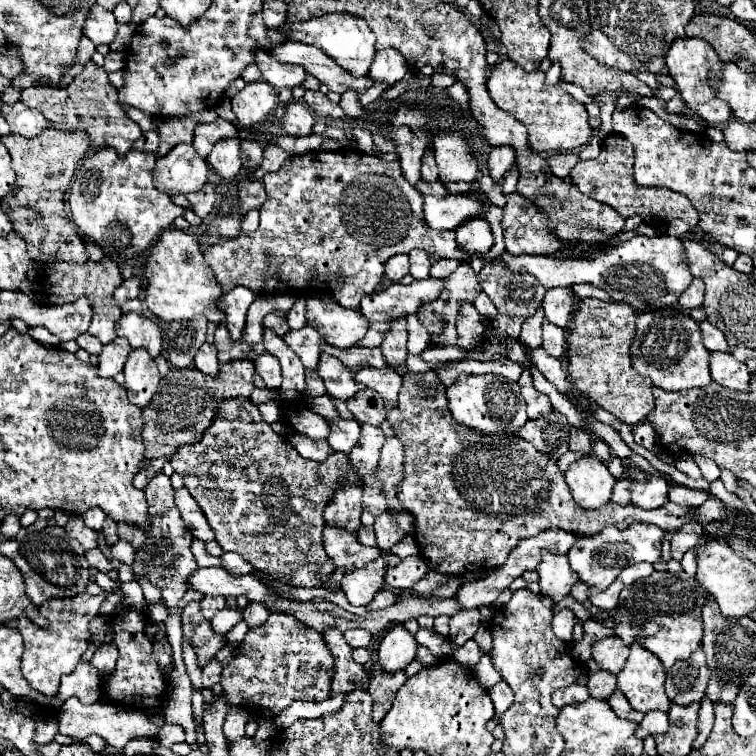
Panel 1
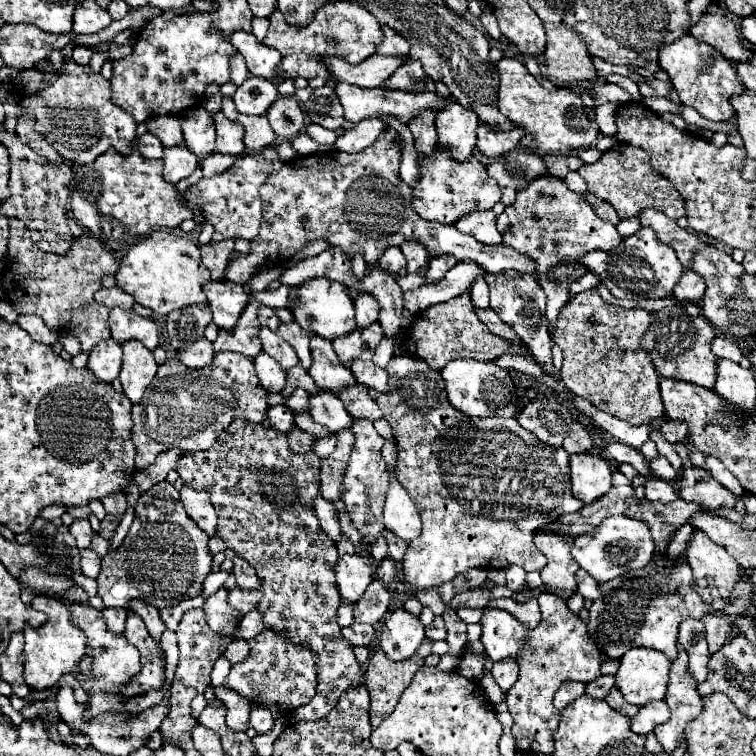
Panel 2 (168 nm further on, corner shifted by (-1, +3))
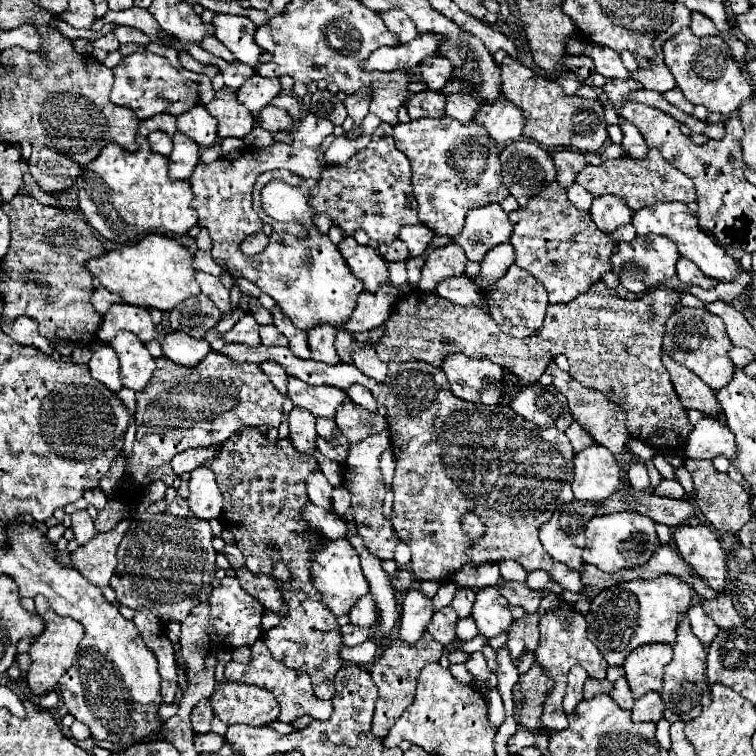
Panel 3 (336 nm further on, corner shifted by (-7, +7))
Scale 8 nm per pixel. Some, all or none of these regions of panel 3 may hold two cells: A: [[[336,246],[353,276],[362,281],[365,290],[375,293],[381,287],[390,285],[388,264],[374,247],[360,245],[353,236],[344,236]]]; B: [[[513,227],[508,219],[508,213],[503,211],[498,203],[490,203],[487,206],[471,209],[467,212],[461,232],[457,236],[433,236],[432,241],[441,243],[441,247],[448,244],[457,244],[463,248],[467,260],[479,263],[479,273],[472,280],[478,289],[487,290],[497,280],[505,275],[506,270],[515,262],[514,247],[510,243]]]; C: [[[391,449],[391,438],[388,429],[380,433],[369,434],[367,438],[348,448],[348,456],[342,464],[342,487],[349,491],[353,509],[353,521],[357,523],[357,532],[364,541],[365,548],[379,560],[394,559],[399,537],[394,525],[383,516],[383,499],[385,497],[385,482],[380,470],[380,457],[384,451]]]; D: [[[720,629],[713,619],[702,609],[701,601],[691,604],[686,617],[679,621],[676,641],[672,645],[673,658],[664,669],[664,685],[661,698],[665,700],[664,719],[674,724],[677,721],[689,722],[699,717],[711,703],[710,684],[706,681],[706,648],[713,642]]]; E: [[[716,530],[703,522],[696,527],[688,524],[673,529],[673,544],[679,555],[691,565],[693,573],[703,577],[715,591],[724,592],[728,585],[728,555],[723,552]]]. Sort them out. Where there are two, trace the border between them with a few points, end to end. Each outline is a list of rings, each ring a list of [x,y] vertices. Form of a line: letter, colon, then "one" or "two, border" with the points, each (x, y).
A: one
B: two, border (509, 242), (506, 241), (493, 246), (478, 262)
C: one
D: two, border (686, 615), (691, 632), (706, 647)
E: one

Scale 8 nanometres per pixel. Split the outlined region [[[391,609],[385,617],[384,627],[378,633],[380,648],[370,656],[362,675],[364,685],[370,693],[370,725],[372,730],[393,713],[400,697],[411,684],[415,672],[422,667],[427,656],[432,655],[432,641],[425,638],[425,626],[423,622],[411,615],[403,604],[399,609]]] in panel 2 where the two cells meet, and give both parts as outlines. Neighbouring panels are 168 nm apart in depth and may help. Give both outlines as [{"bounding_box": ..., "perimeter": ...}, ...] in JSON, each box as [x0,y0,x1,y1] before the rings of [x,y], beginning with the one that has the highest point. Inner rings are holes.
[{"bounding_box":[378,604,425,661],"perimeter":[[[403,604],[391,609],[385,617],[384,627],[378,633],[380,648],[391,661],[405,661],[421,645],[425,638],[423,622],[411,615]]]},{"bounding_box":[362,638,432,730],"perimeter":[[[424,638],[415,653],[409,659],[405,659],[405,661],[391,661],[381,648],[374,652],[370,656],[370,660],[365,664],[365,674],[362,675],[364,685],[367,686],[367,690],[370,693],[370,725],[372,730],[377,729],[382,721],[389,717],[389,714],[393,713],[400,697],[408,685],[411,684],[415,672],[419,670],[419,667],[423,666],[427,656],[432,655],[432,641]]]}]

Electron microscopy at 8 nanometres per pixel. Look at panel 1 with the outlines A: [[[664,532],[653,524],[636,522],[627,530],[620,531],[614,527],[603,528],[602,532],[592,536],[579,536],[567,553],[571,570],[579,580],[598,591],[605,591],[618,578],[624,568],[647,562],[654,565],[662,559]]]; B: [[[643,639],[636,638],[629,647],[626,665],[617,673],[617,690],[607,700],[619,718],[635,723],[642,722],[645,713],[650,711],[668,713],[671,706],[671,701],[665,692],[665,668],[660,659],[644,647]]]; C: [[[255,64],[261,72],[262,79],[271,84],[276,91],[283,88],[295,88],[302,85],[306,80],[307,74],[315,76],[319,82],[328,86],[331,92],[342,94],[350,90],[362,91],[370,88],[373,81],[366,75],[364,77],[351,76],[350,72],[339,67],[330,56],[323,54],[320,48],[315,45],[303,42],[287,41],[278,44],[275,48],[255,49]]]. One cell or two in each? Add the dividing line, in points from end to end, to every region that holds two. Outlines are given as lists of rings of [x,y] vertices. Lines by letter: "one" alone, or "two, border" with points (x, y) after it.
A: one
B: two, border (617, 689), (635, 709), (644, 713)
C: two, border (270, 50), (270, 54), (275, 59), (300, 65), (307, 73)

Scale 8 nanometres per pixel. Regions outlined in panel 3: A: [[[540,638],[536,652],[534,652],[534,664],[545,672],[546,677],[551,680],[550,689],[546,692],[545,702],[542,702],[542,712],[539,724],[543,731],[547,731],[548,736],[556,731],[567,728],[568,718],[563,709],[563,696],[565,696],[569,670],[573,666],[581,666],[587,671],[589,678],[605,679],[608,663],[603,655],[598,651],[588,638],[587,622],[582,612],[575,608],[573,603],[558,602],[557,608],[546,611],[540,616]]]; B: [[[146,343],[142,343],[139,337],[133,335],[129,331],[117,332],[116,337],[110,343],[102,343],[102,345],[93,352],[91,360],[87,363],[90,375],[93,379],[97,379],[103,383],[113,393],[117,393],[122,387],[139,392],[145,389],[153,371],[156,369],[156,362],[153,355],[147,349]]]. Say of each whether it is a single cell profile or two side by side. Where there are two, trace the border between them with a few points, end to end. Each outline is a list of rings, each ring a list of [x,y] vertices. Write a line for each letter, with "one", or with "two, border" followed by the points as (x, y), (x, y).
A: one
B: two, border (110, 343), (118, 357), (119, 378), (122, 386)

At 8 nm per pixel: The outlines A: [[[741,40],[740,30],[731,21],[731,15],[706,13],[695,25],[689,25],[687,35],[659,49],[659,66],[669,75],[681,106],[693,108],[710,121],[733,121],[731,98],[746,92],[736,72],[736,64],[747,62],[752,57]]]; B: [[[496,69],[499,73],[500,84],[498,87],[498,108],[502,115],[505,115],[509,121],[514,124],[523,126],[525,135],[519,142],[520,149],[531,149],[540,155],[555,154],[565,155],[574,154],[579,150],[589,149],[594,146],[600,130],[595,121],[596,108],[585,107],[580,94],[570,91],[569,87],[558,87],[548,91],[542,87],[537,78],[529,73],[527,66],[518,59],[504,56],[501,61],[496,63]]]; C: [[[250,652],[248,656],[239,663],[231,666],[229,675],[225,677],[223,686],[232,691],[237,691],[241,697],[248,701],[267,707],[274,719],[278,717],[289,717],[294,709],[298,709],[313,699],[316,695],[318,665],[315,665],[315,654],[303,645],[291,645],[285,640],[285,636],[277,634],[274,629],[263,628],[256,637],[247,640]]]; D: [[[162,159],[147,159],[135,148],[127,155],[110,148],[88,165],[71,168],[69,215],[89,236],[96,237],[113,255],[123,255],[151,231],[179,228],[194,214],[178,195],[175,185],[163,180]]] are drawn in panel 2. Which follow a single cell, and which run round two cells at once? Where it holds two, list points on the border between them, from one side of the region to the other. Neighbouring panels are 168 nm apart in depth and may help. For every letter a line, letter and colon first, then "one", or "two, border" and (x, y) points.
A: two, border (687, 34), (707, 42), (735, 64)
B: one
C: one
D: one

